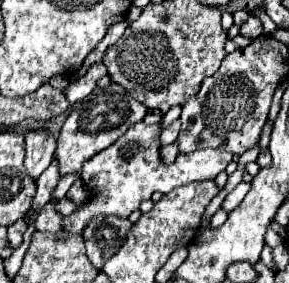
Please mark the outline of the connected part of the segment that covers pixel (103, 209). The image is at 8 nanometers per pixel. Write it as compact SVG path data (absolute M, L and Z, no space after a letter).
M143 121L131 125L125 135L121 135L113 145L107 149L99 151L93 155L89 161L83 163L81 178L88 190L93 190L93 197L89 203L75 211L69 217L61 217L51 203L47 203L41 213L39 213L39 231L49 231L49 233L75 233L81 235L87 221L91 221L97 215L117 215L117 217L129 217L131 211L139 209L139 203L145 199L151 199L155 191L169 193L173 187L187 185L193 181L207 181L215 179L229 161L233 159L231 153L221 151L221 149L199 149L191 153L179 153L177 161L173 165L165 165L159 151L161 151L161 141L159 141L159 125L147 125Z

